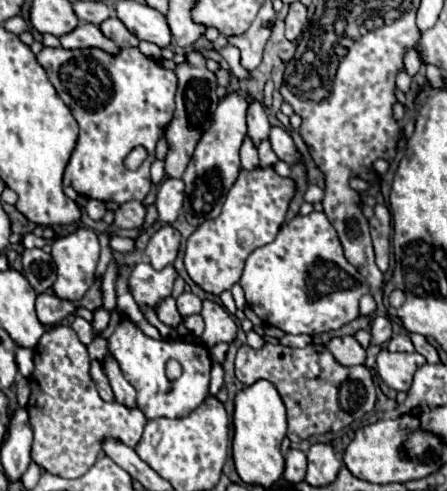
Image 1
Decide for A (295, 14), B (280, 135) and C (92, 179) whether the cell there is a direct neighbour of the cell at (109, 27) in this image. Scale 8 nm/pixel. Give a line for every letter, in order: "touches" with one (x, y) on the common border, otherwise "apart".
A: apart
B: apart
C: touches (128, 46)

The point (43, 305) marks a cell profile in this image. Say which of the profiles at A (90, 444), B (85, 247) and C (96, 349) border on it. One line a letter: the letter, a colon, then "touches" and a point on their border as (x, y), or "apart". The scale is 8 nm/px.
A: touches (55, 325)
B: touches (61, 297)
C: apart

